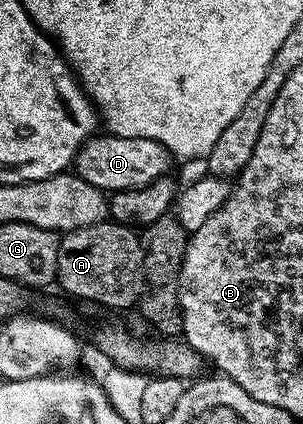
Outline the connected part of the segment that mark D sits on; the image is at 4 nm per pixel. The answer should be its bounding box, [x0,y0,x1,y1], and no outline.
[75,132,175,192]

